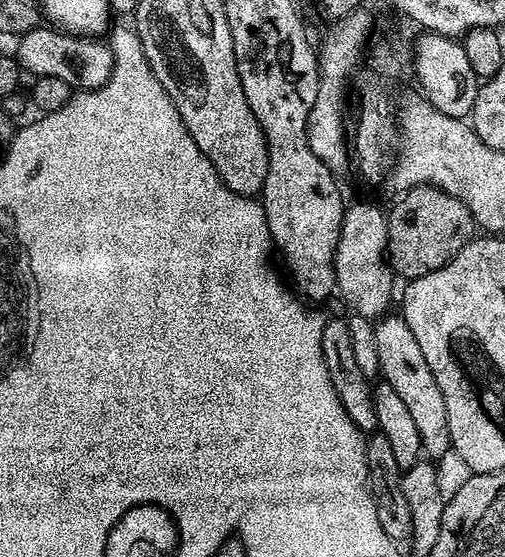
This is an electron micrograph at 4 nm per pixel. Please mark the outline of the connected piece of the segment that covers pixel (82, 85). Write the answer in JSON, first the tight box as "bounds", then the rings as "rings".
{"bounds":[16,25,114,91],"rings":[[[39,25],[24,32],[17,43],[16,58],[23,72],[30,74],[31,71],[34,77],[60,77],[72,89],[91,91],[102,87],[114,68],[114,51],[109,42],[98,37],[71,35],[50,25]]]}

